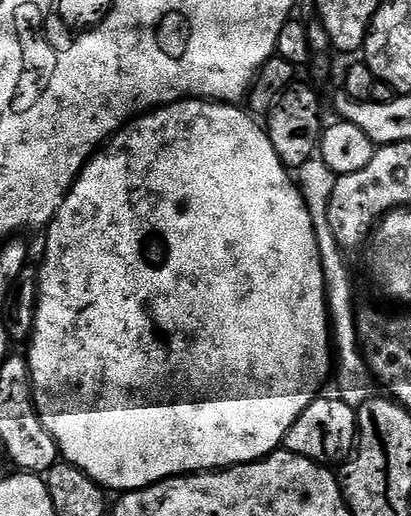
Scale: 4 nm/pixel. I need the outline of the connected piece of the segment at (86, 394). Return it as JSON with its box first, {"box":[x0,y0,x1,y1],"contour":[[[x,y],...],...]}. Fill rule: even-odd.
{"box":[27,98,335,494],"contour":[[[181,98],[176,104],[166,104],[154,108],[130,120],[112,140],[108,141],[100,150],[93,153],[91,159],[83,166],[81,177],[71,186],[63,206],[49,223],[45,236],[45,257],[39,263],[37,274],[37,309],[35,310],[35,326],[33,335],[28,341],[27,359],[29,361],[29,383],[33,391],[33,402],[37,405],[37,413],[43,426],[55,438],[60,459],[66,464],[75,466],[84,476],[89,476],[96,484],[110,493],[124,494],[139,492],[142,488],[149,488],[153,484],[160,484],[173,479],[174,476],[188,476],[190,474],[212,474],[223,468],[235,468],[263,460],[273,452],[278,451],[285,443],[287,430],[295,426],[295,418],[311,406],[311,402],[318,399],[322,391],[321,383],[330,379],[331,369],[335,364],[335,352],[331,347],[331,325],[329,323],[329,307],[325,301],[325,283],[323,282],[323,266],[319,242],[311,222],[311,214],[307,210],[305,200],[301,197],[300,187],[295,183],[279,154],[275,154],[275,146],[271,146],[268,131],[257,124],[258,121],[244,107],[223,104],[204,98]]]}

